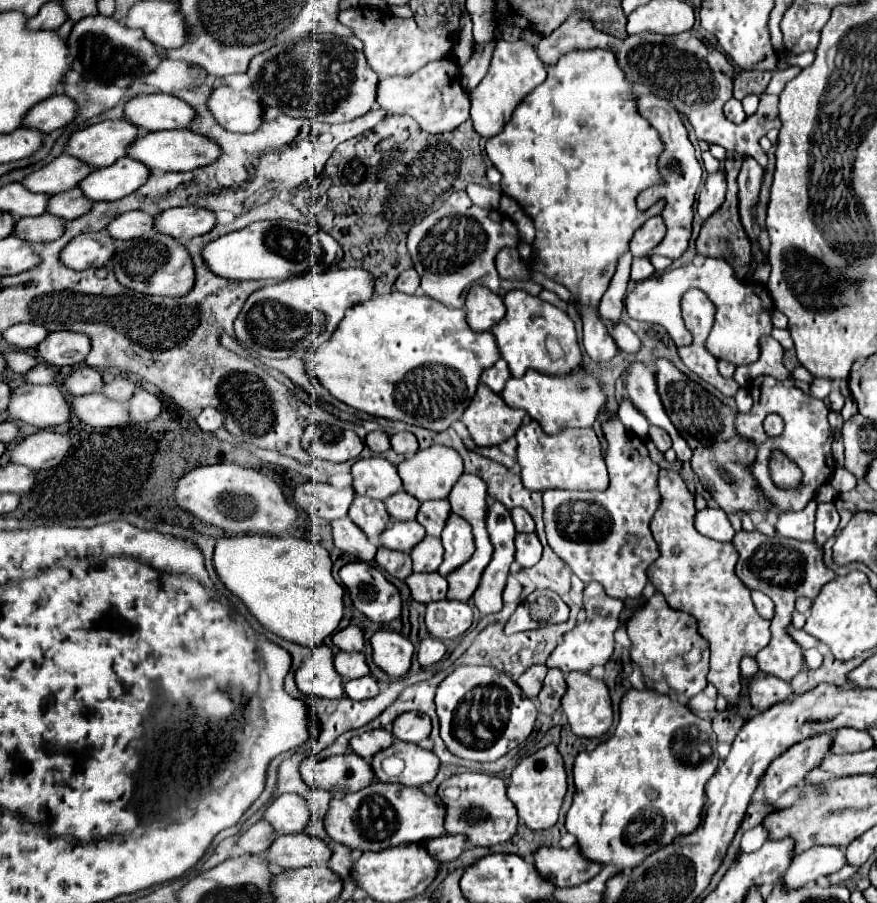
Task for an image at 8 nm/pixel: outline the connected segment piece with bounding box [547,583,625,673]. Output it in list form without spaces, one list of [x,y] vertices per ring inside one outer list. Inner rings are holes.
[[[589,583],[585,585],[585,591],[583,591],[583,609],[587,615],[585,621],[579,623],[575,629],[571,629],[567,635],[563,635],[563,641],[547,659],[547,667],[559,667],[563,673],[571,673],[571,671],[587,673],[591,667],[605,665],[609,661],[615,647],[613,633],[619,627],[621,613],[625,609],[623,601],[611,599],[599,583]]]

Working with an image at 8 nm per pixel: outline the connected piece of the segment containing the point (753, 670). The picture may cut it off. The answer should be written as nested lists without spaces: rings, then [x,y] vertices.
[[[749,656],[743,657],[740,663],[740,668],[742,675],[747,678],[754,677],[759,671],[759,667],[755,658]]]

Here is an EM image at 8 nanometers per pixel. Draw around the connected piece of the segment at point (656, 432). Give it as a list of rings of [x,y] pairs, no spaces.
[[[651,427],[649,429],[649,437],[651,437],[651,441],[657,445],[657,449],[661,453],[665,453],[671,447],[671,437],[663,429],[659,429],[659,427]]]

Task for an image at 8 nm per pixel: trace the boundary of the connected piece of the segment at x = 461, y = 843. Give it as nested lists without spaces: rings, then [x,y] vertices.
[[[443,835],[439,839],[429,839],[425,843],[427,851],[439,859],[439,863],[449,863],[455,861],[465,849],[467,849],[467,837],[463,835]]]

